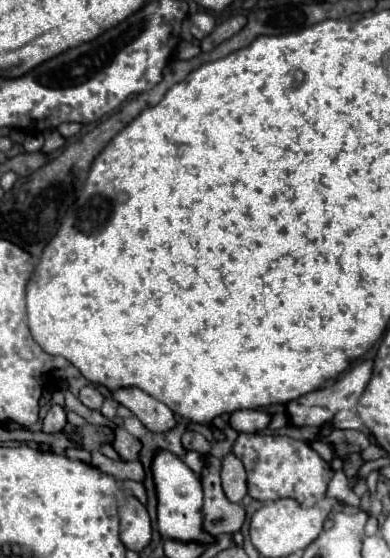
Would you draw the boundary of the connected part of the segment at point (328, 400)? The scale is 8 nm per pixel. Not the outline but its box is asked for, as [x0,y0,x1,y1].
[287,360,373,426]

